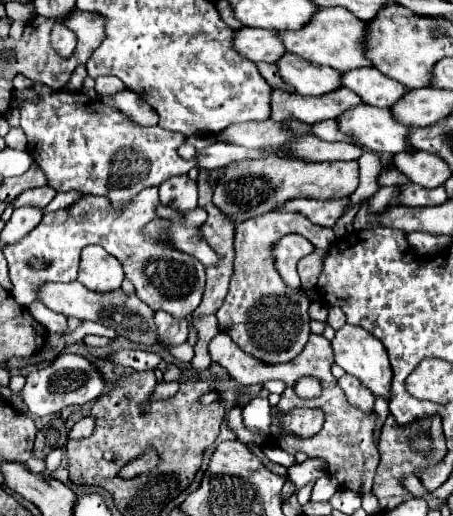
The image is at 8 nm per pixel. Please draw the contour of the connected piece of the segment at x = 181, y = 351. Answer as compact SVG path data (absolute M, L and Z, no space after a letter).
M184 342L184 346L166 346L166 348L180 362L190 362L192 360L192 346L188 346L188 342Z

